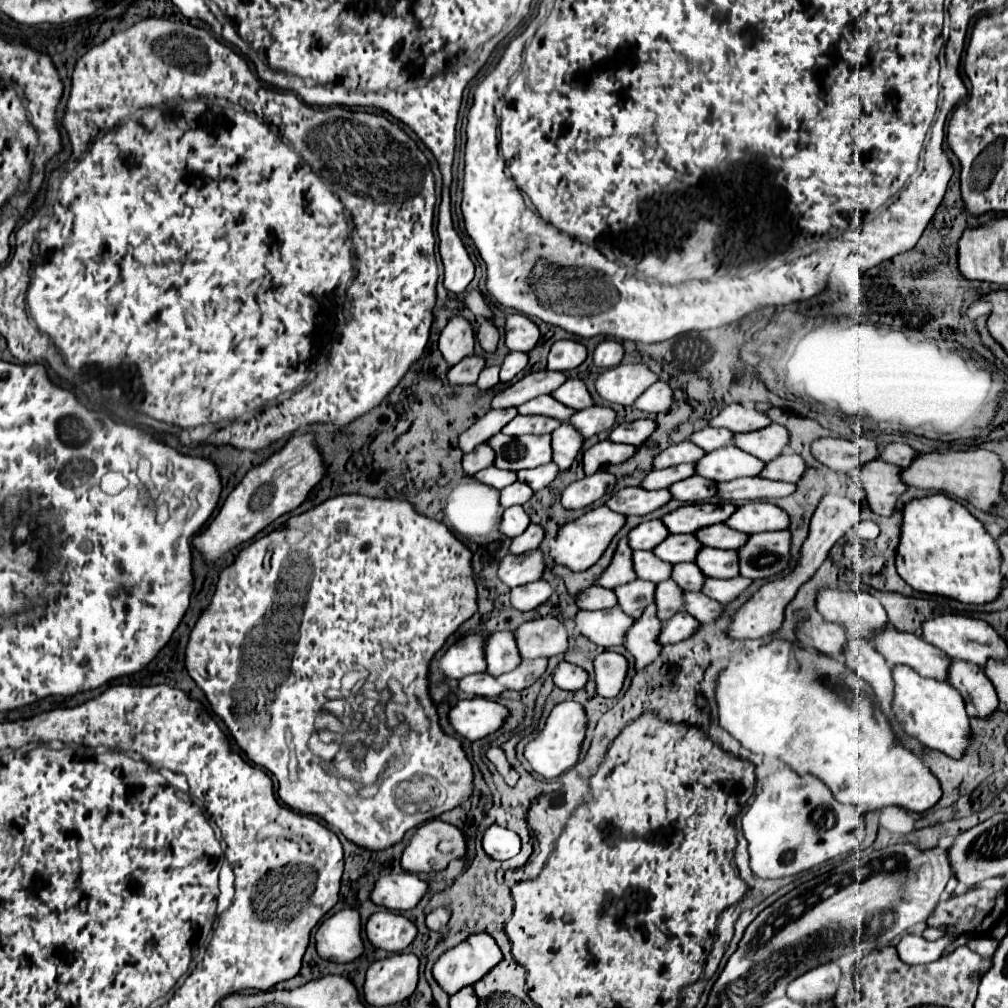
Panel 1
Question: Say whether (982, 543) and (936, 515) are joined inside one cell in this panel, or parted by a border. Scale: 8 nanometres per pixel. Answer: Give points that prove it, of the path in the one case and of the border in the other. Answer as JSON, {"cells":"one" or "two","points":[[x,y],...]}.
{"cells":"one","points":[[942,533]]}

